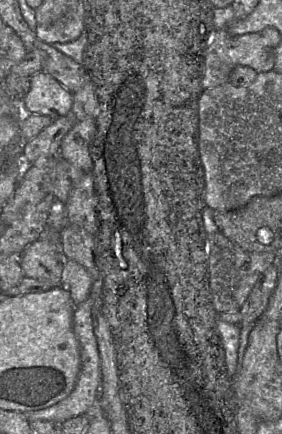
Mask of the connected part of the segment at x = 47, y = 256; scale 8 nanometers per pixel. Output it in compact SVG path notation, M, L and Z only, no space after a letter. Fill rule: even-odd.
M61 236L60 242L39 239L29 245L19 257L19 263L25 277L50 283L53 287L62 285L62 273L65 261L66 259L61 248Z

